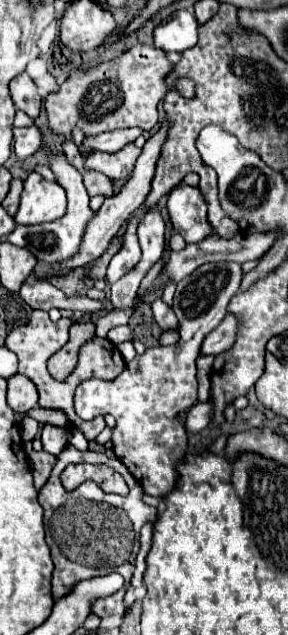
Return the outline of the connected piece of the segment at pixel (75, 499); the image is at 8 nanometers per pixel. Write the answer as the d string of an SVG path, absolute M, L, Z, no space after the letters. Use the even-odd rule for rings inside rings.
M68 445L68 449L64 449L58 455L58 461L52 469L48 483L38 493L38 501L44 507L46 543L50 547L52 561L54 561L54 575L52 575L54 599L64 597L70 591L70 585L74 585L74 581L80 581L86 577L108 575L116 571L126 579L124 589L114 593L114 597L96 601L92 611L98 617L110 617L110 615L124 617L126 613L124 595L126 595L126 589L130 587L130 577L134 573L134 561L140 549L140 529L148 521L154 521L158 515L154 507L142 501L142 495L144 495L142 485L130 475L130 471L118 459L108 459L104 453L96 453L96 451L78 451L72 445ZM70 463L104 463L116 469L118 473L122 473L124 481L130 487L130 493L126 497L104 493L94 481L84 481L74 491L68 491L60 481L60 473Z

